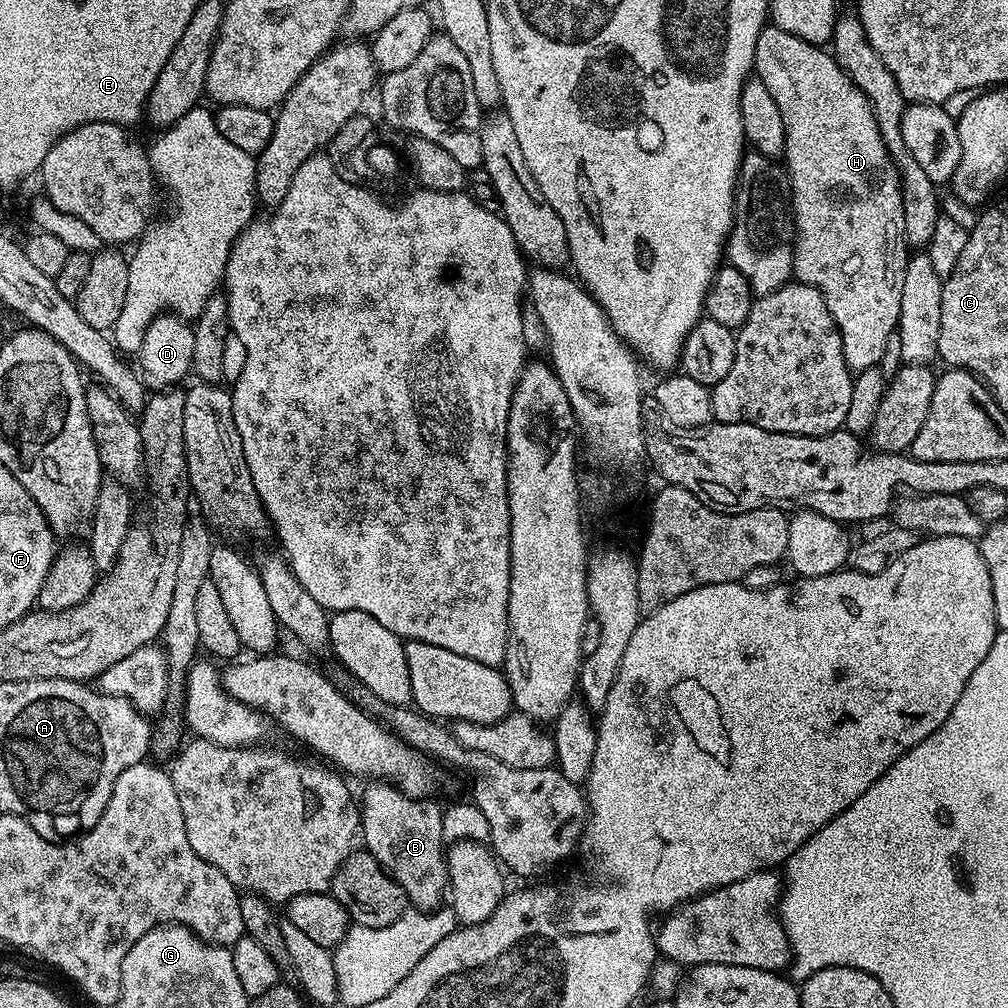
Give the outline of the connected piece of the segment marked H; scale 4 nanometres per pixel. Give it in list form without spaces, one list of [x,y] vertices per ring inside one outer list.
[[[765,26],[758,34],[758,46],[754,46],[754,62],[752,63],[755,79],[762,82],[770,90],[771,97],[778,104],[778,110],[784,116],[786,146],[783,159],[788,169],[788,180],[792,184],[792,218],[794,221],[794,262],[792,271],[795,279],[802,284],[809,284],[818,289],[822,298],[826,298],[826,306],[840,327],[842,350],[853,373],[861,372],[867,368],[879,365],[882,354],[886,350],[886,342],[890,342],[890,334],[897,331],[902,310],[902,282],[906,278],[906,266],[910,255],[909,245],[904,238],[904,215],[902,214],[902,194],[900,193],[900,174],[896,164],[888,155],[886,146],[882,142],[882,134],[878,130],[878,122],[872,113],[870,102],[858,90],[858,86],[851,80],[844,67],[836,60],[831,51],[823,47],[807,44],[802,38],[790,34],[786,30],[775,26]]]

